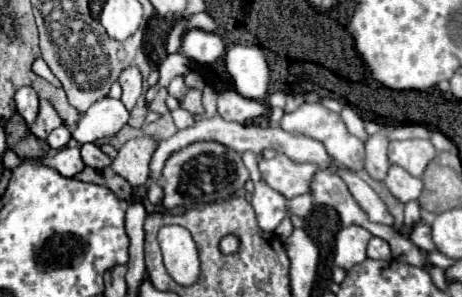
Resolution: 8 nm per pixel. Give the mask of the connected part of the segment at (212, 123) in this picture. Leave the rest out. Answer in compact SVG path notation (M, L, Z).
M217 114L217 116L213 116L213 118L205 118L205 120L197 122L197 124L191 126L191 128L179 130L175 136L163 140L163 142L159 144L159 148L157 148L157 152L155 152L153 158L151 158L151 178L157 178L157 176L161 174L165 160L167 160L173 152L177 152L177 150L181 150L181 148L185 148L185 146L189 146L189 144L193 144L193 142L199 142L199 140L215 140L215 142L219 142L219 144L223 144L223 146L227 146L227 148L231 148L231 150L235 150L235 152L251 150L251 152L259 154L259 152L263 152L265 148L273 148L273 150L277 150L277 152L281 152L281 154L287 154L287 156L289 156L291 160L295 160L295 162L315 162L315 164L319 164L319 166L327 166L327 164L331 162L331 160L329 160L329 154L325 152L325 146L323 146L319 140L313 140L313 138L309 138L309 136L297 136L297 134L285 132L285 130L279 128L279 126L277 126L277 128L259 128L259 126L243 126L243 124L237 124L237 122L227 122L227 120L223 120L223 118Z

